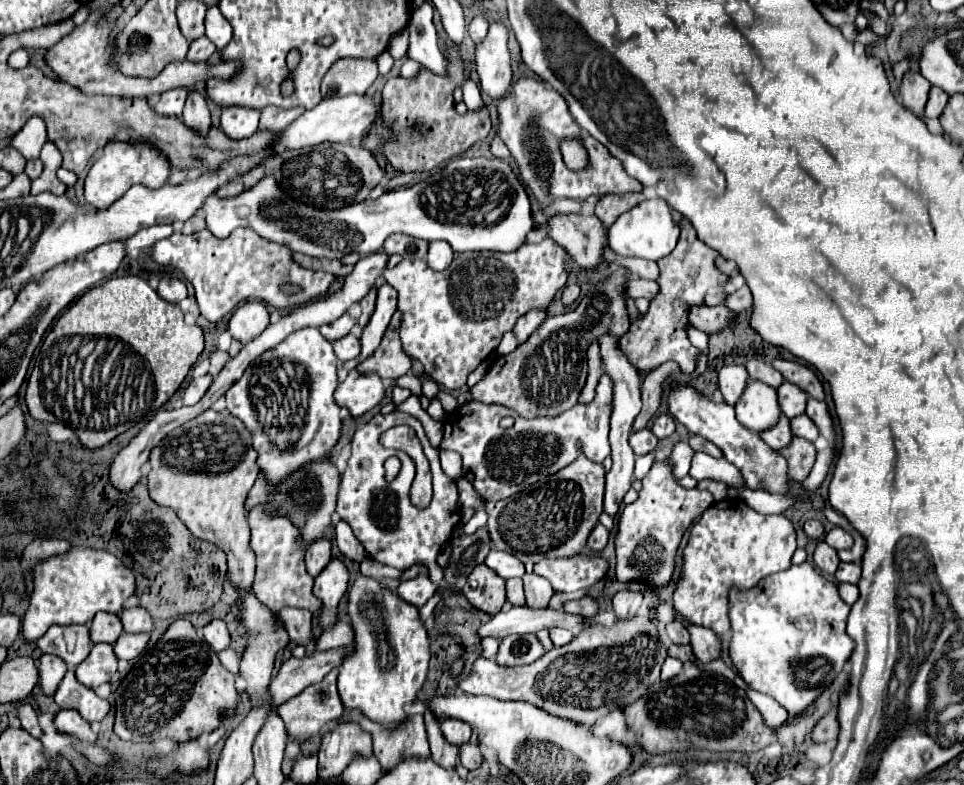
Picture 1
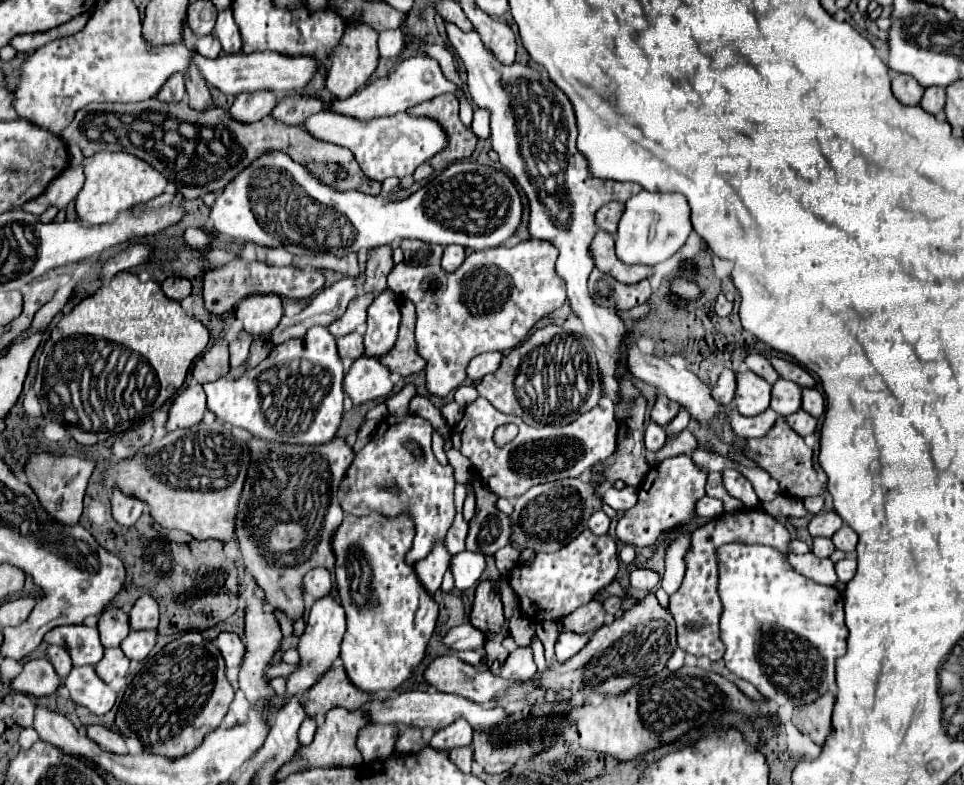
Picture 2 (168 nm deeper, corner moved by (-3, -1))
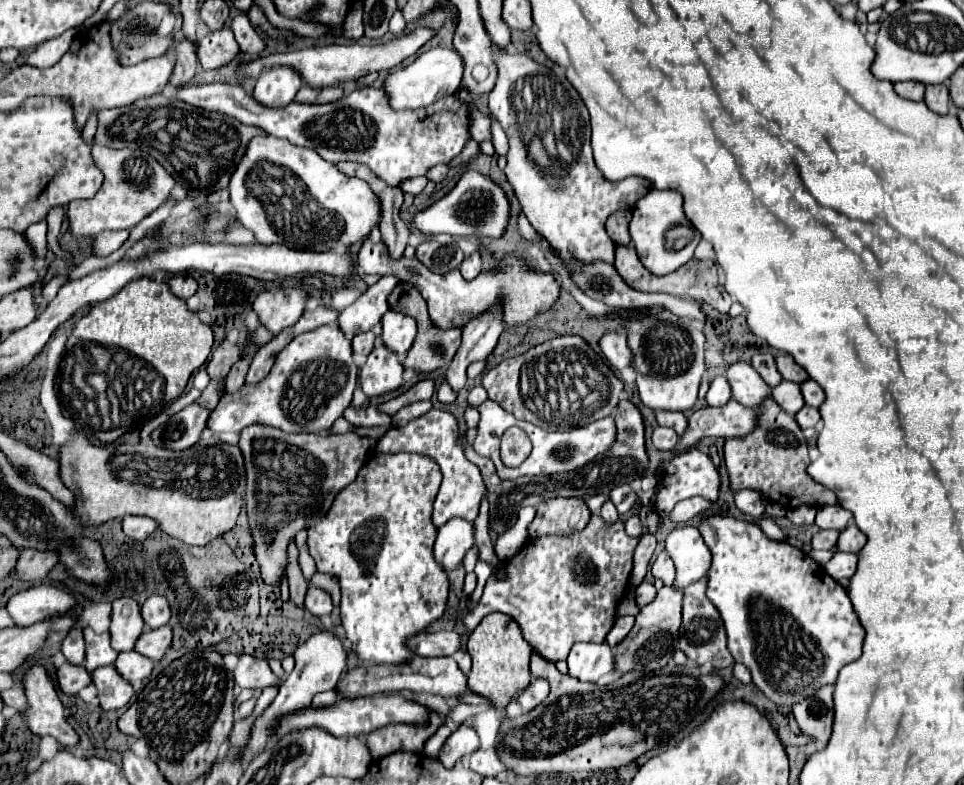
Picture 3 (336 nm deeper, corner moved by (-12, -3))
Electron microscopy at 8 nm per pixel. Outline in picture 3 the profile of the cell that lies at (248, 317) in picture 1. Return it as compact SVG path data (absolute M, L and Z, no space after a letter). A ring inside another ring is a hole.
M279 289L279 291L263 291L253 301L253 311L259 317L259 323L267 327L273 335L281 333L285 327L297 323L305 309L307 293L305 289Z

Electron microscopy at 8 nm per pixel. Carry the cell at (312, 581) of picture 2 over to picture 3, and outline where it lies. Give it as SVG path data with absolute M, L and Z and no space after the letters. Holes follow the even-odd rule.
M309 587L305 595L305 609L309 609L313 615L329 615L333 609L331 595L319 587Z

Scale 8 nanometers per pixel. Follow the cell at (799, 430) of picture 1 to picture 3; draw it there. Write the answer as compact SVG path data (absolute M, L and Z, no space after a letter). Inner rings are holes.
M805 405L805 407L795 415L795 419L797 419L797 423L799 423L801 429L809 429L809 427L817 427L817 425L819 425L821 415L819 415L819 409Z

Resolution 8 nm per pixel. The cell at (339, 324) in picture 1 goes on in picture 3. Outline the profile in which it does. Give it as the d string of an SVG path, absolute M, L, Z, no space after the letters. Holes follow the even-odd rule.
M381 277L373 287L369 287L353 305L349 305L339 315L339 329L345 333L347 339L353 339L357 333L369 331L377 325L383 313L389 309L389 295L397 285L395 277Z

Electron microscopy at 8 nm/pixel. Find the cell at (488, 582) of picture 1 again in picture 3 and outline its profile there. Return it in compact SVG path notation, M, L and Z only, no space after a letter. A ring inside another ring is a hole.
M489 613L487 617L481 619L481 623L469 635L467 651L473 659L473 669L467 679L471 691L491 699L495 707L505 707L511 701L511 697L519 689L527 687L527 683L531 681L531 673L529 673L531 647L523 639L519 625L503 613Z

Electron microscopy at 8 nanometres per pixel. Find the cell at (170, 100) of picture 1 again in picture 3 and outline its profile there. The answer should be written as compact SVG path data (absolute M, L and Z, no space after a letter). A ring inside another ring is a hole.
M183 41L175 47L175 71L171 75L171 85L175 89L185 87L191 83L193 75L197 71L197 51L191 41Z

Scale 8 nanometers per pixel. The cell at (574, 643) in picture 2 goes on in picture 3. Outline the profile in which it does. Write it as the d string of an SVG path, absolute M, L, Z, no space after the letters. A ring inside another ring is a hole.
M575 643L571 647L571 653L567 657L569 663L569 675L577 677L579 681L597 681L601 675L613 671L613 651L605 643Z

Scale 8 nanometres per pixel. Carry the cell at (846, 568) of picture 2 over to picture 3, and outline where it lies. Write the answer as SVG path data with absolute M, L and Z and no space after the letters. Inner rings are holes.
M837 551L835 557L825 565L825 571L835 579L851 579L857 571L857 555L855 553L841 553Z

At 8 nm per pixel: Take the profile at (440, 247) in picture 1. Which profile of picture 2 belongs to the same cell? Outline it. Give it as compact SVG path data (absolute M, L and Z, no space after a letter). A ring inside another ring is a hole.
M448 245L446 251L444 251L444 255L442 255L442 267L444 267L446 271L456 271L464 259L466 259L464 247Z

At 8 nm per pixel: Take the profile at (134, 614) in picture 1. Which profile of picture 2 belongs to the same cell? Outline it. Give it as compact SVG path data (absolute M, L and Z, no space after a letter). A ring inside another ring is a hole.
M142 595L130 611L130 627L138 629L156 629L158 627L158 603L150 595Z

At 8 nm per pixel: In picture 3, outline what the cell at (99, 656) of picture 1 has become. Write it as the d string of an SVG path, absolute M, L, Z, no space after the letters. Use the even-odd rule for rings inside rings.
M127 651L127 653L119 653L119 657L115 661L115 669L119 671L121 677L125 677L125 681L135 683L135 681L143 681L145 677L151 675L153 661L139 655L137 651Z

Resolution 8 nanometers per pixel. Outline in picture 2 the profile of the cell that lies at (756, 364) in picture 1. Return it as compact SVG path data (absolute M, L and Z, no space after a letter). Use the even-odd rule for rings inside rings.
M748 355L744 363L746 363L746 367L748 367L750 371L754 371L754 373L760 375L762 379L766 379L770 385L778 379L778 373L774 371L774 367L770 365L770 361L768 361L764 355Z

